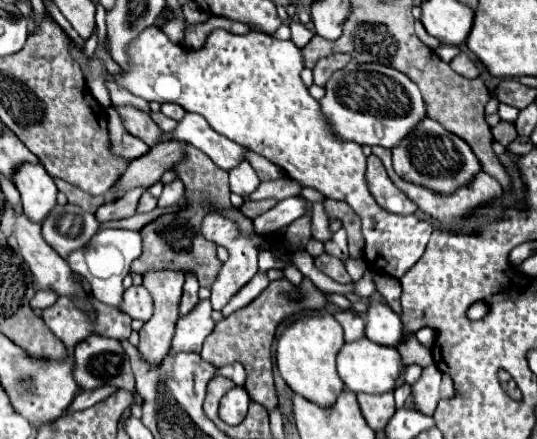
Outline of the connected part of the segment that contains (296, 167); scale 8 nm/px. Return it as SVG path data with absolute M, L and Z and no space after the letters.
M148 27L140 33L138 39L132 41L132 45L128 47L128 55L130 71L114 77L116 83L120 83L124 89L146 99L148 103L176 103L184 111L202 115L216 133L266 157L302 187L312 187L320 191L324 199L348 203L362 219L364 259L370 271L386 273L400 279L422 257L434 225L430 221L416 219L416 215L404 217L388 213L374 201L366 183L366 155L362 153L362 147L356 143L340 143L332 137L332 129L328 129L328 121L324 119L318 101L310 97L306 85L300 79L300 71L304 69L302 51L292 41L276 41L256 31L234 35L224 29L216 29L206 37L206 43L200 49L186 49L174 45L160 29Z

